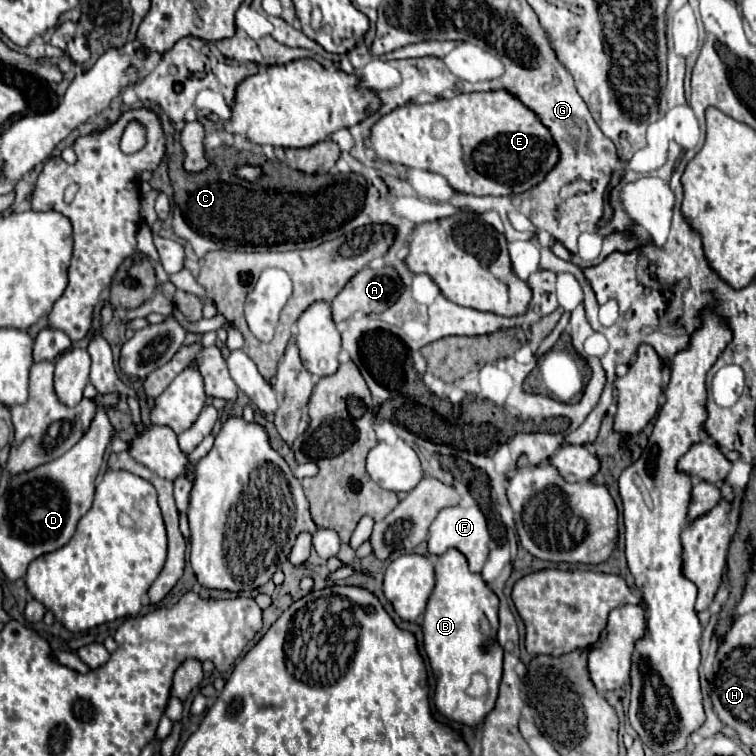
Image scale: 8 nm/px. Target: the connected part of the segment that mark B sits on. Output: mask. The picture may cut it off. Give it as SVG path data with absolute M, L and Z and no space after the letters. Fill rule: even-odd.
M448 549L446 553L438 555L436 587L424 611L422 633L424 649L434 669L434 677L438 681L434 703L438 711L448 719L466 725L476 725L494 707L494 701L498 697L498 683L502 679L502 647L496 643L496 629L496 593L478 573L470 573L468 561L458 549ZM469 693L478 693L478 696L486 697L470 697L472 695Z

